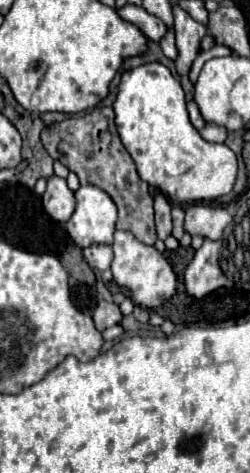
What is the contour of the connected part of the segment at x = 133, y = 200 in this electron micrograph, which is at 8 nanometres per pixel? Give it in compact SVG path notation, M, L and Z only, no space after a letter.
M98 106L82 116L70 116L62 122L46 126L42 130L42 144L54 160L62 162L70 172L78 176L82 186L98 186L114 200L118 206L118 230L132 232L144 244L156 242L158 236L154 224L154 198L150 194L150 186L140 180L132 156L120 142L112 108Z

